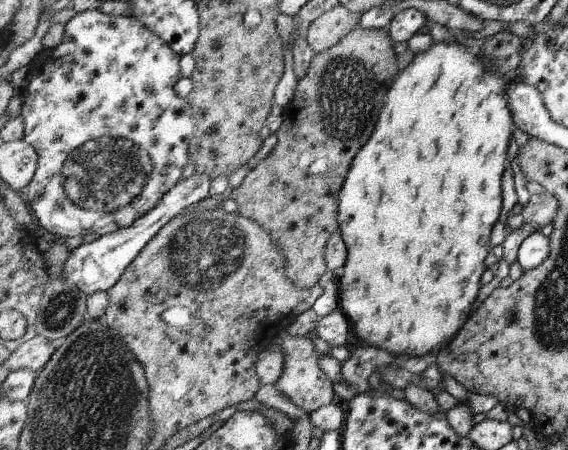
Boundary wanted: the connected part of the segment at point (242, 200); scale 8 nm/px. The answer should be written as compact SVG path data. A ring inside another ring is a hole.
M357 26L339 39L337 45L314 54L307 75L298 80L293 99L282 111L283 122L276 132L277 143L265 159L253 168L243 182L227 194L235 199L238 212L251 221L260 223L279 246L287 258L287 274L297 289L312 289L323 279L325 261L323 261L323 243L331 239L337 227L337 193L341 189L357 152L371 137L381 107L385 103L385 93L397 79L397 59L392 35L386 28L363 29ZM301 225L305 225L303 249L311 247L313 257L303 257L301 251Z

